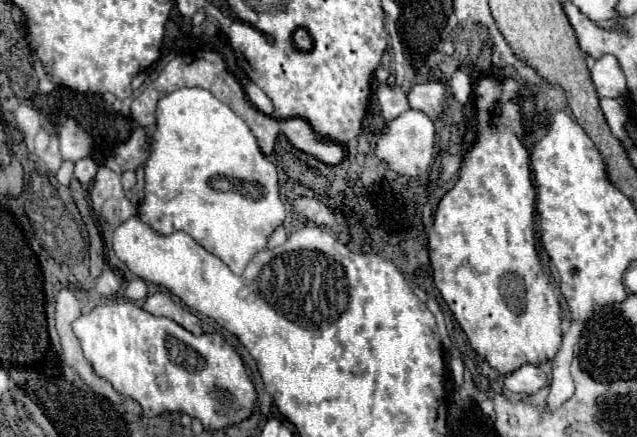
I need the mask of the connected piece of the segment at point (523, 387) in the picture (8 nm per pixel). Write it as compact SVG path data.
M523 364L515 372L509 372L503 376L503 384L511 392L523 392L523 394L535 394L545 386L545 374L533 366L533 364Z

